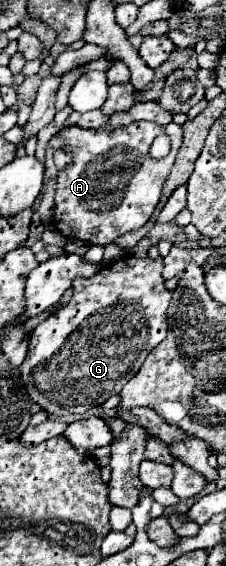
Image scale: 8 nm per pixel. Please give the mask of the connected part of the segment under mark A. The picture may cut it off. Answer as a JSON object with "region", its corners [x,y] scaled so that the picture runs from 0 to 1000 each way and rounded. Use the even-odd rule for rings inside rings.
{"region":[[[597,214],[571,224],[527,224],[482,235],[323,221],[252,239],[296,249],[279,263],[323,270],[323,292],[252,313],[235,394],[296,422],[358,422],[394,433],[482,433],[509,429],[527,415],[597,408],[668,387],[730,313],[801,260],[810,228],[783,217],[712,224],[659,214]],[[712,231],[757,242],[757,267],[712,281],[677,281],[659,260]]]}

